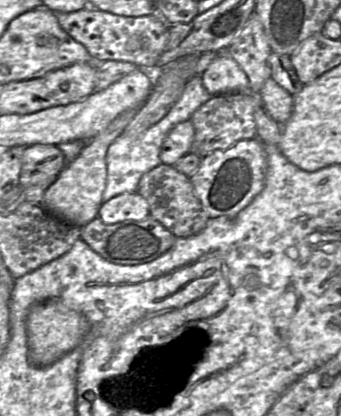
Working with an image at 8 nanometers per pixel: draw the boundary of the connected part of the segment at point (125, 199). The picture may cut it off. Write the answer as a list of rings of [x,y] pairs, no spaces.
[[[137,192],[123,193],[103,202],[98,217],[104,224],[115,224],[127,220],[143,220],[149,216],[147,201]]]

